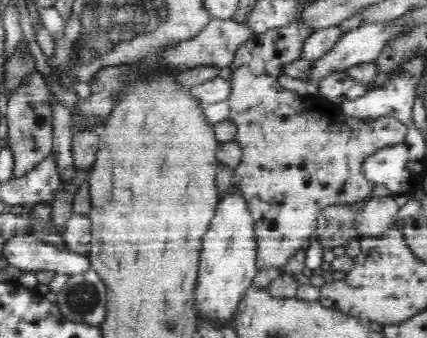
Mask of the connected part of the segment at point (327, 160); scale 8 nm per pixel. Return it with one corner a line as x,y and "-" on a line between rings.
296,21
290,23
284,28
274,28
268,32
254,34
251,40
248,40
239,52
235,55
235,60
231,62
230,68
233,71
231,75
231,93
228,97
230,106
230,119
232,123
236,124
236,137
235,143
241,148
241,160
240,163
233,169
232,173
232,186
234,186
235,193
239,193
240,197
244,199
248,204
249,215
253,219
253,235
256,236
257,245
257,257
256,267
257,269
264,269
264,267
282,267
288,263
288,259
292,259
290,253
294,253
294,245
302,239
308,239
312,237
314,229
317,229
318,215
324,207
327,205
334,205
339,203
353,204
360,200
367,200
371,197
373,185
368,182
366,176
364,176
364,170
362,169
362,163
365,157
372,155
377,149
386,147
387,145
394,145
405,140
407,136
407,127
398,121
395,117
382,116
375,118
356,118
350,117
347,113
341,111
341,108
337,104
326,103
320,95
310,96
308,93
300,93
300,89
285,89
284,81
280,81
278,75
283,74
283,65
294,63
300,59
305,49
305,45
311,36
314,35
314,26
306,24
306,22

